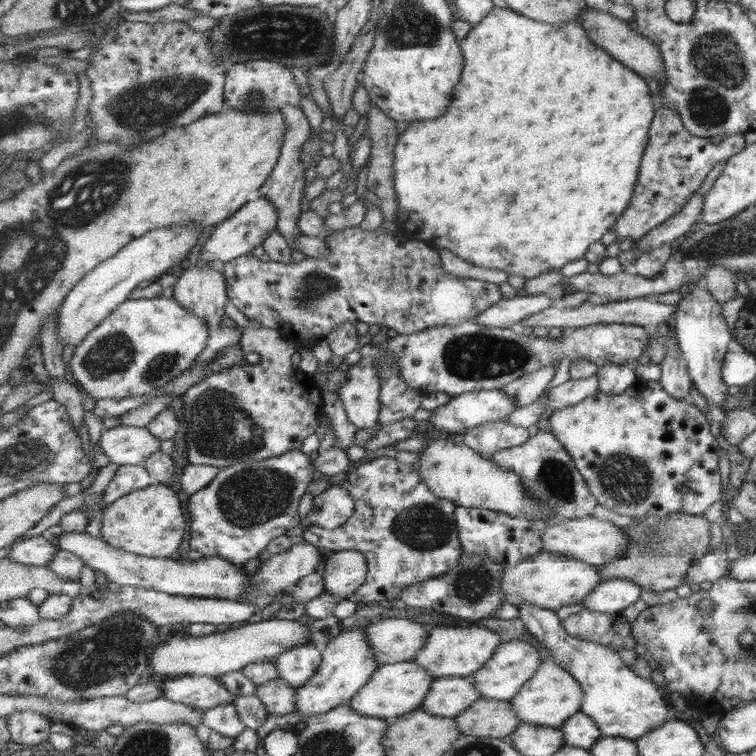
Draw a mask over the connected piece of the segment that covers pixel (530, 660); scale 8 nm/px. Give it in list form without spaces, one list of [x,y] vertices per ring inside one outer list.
[[[517,639],[515,642],[507,642],[505,648],[499,645],[494,657],[471,677],[477,689],[483,693],[483,698],[511,701],[519,694],[519,690],[537,674],[539,666],[542,666],[541,662],[543,658],[537,646]]]

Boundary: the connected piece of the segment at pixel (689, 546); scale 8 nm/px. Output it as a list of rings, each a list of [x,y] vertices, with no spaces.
[[[683,512],[667,514],[667,518],[647,516],[633,518],[633,524],[623,526],[623,533],[629,537],[625,556],[615,562],[599,565],[601,580],[631,579],[643,590],[660,592],[677,588],[685,580],[685,572],[696,558],[705,555],[709,546],[709,526],[704,516],[689,516]]]

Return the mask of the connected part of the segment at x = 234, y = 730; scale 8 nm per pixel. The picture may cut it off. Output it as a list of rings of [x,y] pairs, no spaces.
[[[233,703],[203,711],[203,724],[211,730],[234,739],[247,728]]]

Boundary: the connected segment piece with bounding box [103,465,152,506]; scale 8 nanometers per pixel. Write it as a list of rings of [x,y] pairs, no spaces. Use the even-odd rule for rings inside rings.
[[[121,465],[117,475],[103,493],[105,505],[109,506],[131,491],[147,487],[151,481],[143,465]]]

